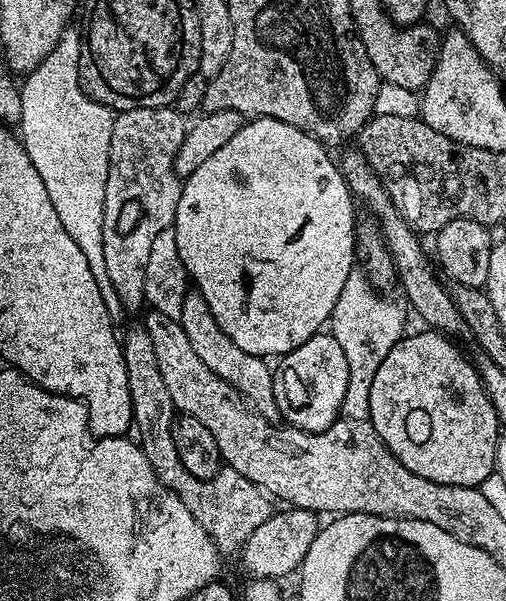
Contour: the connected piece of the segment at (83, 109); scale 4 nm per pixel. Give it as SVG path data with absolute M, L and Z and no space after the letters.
M68 27L53 51L49 51L43 62L22 78L19 90L21 119L17 133L29 159L33 159L33 167L37 167L37 175L41 175L41 180L45 182L45 191L49 191L49 200L53 202L65 232L73 238L73 243L77 243L81 255L85 255L89 263L89 271L93 271L93 279L97 279L109 319L119 323L125 312L105 271L102 246L110 139L116 114L107 105L91 98L79 81L82 42L80 30Z

